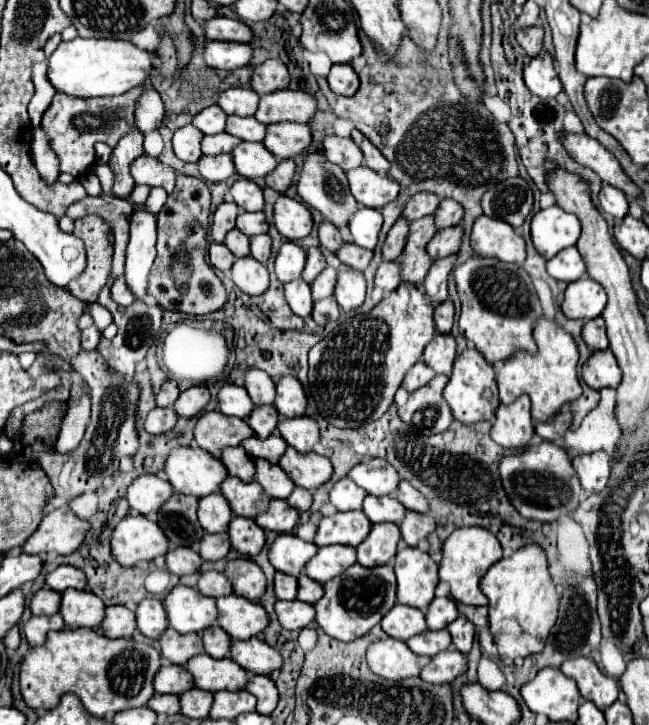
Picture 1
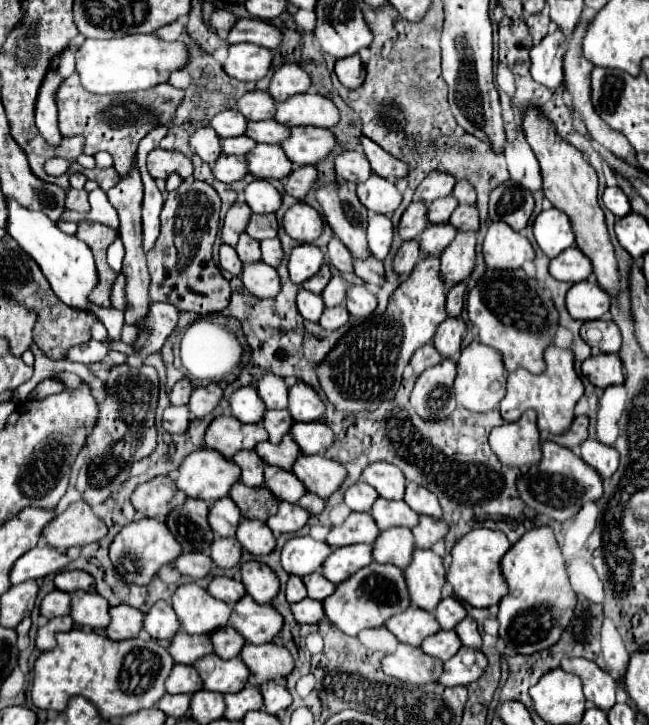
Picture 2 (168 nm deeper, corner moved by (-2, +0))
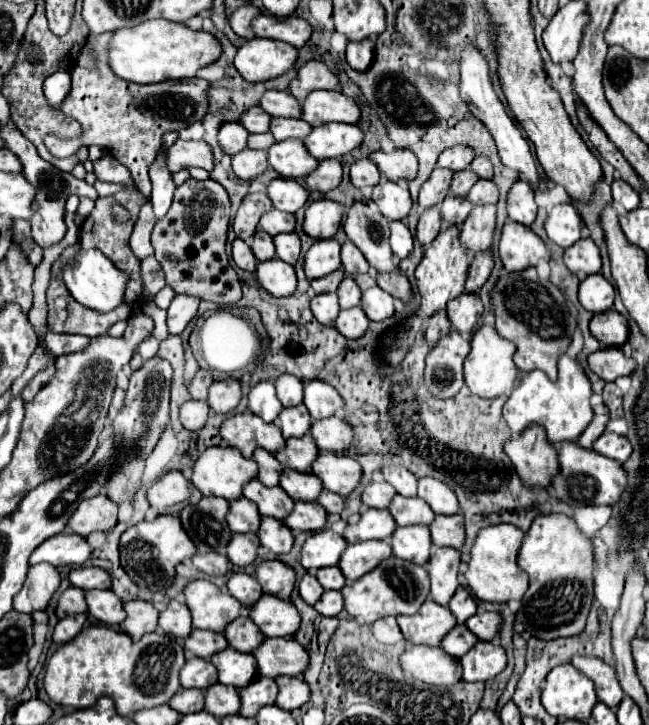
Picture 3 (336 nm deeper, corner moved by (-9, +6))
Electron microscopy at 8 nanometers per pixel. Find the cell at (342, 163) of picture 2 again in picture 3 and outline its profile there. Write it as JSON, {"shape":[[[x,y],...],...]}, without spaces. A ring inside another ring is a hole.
{"shape":[[[362,158],[362,160],[356,160],[350,166],[350,178],[352,178],[352,184],[356,188],[374,186],[374,184],[380,182],[380,172],[378,172],[378,166],[372,160]]]}

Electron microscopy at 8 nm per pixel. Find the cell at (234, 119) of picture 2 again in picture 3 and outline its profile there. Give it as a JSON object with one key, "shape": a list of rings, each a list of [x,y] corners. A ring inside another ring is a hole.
{"shape":[[[254,106],[254,108],[248,108],[248,110],[240,116],[240,124],[242,124],[250,134],[268,132],[270,116],[268,116],[266,112],[262,112],[262,108]]]}

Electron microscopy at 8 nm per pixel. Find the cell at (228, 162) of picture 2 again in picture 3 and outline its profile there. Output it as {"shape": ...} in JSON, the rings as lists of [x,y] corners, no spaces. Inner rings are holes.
{"shape":[[[242,150],[232,156],[232,170],[240,180],[252,180],[268,168],[266,150]]]}

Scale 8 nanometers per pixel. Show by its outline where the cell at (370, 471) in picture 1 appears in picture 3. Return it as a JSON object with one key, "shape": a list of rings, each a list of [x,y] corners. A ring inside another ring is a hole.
{"shape":[[[390,464],[390,466],[384,466],[382,468],[382,474],[384,474],[384,480],[390,482],[398,494],[402,496],[416,496],[416,486],[418,486],[418,480],[416,476],[400,466],[400,464]]]}

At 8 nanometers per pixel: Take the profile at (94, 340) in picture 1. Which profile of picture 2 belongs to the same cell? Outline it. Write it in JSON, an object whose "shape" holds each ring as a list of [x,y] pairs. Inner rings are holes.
{"shape":[[[91,340],[87,344],[81,346],[71,346],[71,350],[67,350],[67,360],[71,362],[81,362],[81,364],[89,364],[89,362],[101,362],[115,346],[111,342],[97,342]]]}

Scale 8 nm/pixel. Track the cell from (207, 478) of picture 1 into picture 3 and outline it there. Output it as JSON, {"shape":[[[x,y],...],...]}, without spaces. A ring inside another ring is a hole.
{"shape":[[[212,446],[194,462],[190,480],[204,496],[222,496],[230,502],[242,494],[242,484],[256,474],[258,464],[252,458],[240,456],[230,446]]]}

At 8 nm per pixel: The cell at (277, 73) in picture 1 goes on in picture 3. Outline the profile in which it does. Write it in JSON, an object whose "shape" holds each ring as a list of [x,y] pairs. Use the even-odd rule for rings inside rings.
{"shape":[[[310,60],[310,62],[302,64],[296,70],[296,76],[288,86],[290,94],[298,102],[302,102],[304,96],[310,94],[312,90],[320,90],[320,88],[326,88],[326,90],[338,88],[338,78],[326,68],[324,62],[318,62],[318,60]]]}

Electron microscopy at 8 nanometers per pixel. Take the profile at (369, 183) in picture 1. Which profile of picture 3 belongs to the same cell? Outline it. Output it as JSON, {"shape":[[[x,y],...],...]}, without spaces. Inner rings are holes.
{"shape":[[[388,178],[380,180],[380,184],[374,186],[372,200],[378,204],[380,212],[388,220],[404,220],[410,212],[410,206],[412,206],[408,186],[392,182]]]}

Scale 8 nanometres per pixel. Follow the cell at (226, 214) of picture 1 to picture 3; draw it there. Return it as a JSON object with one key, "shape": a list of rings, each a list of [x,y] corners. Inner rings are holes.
{"shape":[[[264,192],[248,194],[242,200],[242,204],[240,204],[240,208],[238,208],[236,216],[234,216],[232,228],[234,228],[236,236],[242,238],[242,240],[248,240],[254,234],[260,216],[264,212],[268,212],[268,210],[272,210],[272,204],[270,204],[270,198]]]}

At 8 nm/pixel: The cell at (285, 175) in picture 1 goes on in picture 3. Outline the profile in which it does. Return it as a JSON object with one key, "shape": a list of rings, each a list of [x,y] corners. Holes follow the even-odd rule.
{"shape":[[[322,160],[318,168],[304,178],[308,190],[318,190],[322,194],[336,188],[340,180],[342,180],[342,166],[338,160]]]}

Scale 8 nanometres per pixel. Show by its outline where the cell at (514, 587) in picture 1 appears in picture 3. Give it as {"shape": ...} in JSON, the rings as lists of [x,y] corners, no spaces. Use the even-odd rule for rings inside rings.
{"shape":[[[566,514],[536,516],[530,530],[524,534],[524,542],[518,552],[518,566],[528,574],[530,588],[516,612],[514,630],[528,632],[538,640],[554,640],[582,632],[594,600],[594,556],[590,540],[576,528],[576,522]]]}

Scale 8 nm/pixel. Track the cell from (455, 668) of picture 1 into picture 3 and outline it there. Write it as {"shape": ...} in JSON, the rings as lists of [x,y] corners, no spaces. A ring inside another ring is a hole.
{"shape":[[[476,642],[462,658],[462,680],[466,682],[486,682],[506,668],[506,654],[502,646],[492,642]]]}

